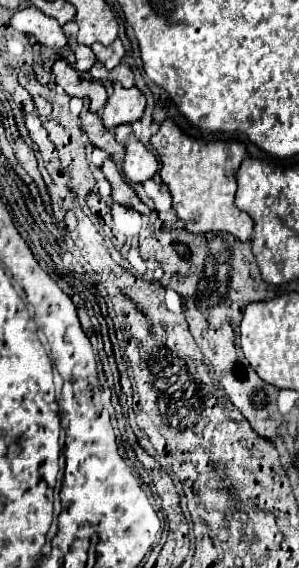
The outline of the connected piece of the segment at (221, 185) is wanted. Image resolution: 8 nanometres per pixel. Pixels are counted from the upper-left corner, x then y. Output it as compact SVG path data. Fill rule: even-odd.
M164 121L158 127L158 133L150 139L152 149L160 155L160 177L168 185L174 211L186 223L184 229L190 233L206 233L206 231L226 231L238 237L240 241L248 241L252 237L252 217L240 211L234 205L236 195L236 177L234 169L240 167L246 157L244 143L230 143L222 139L204 141L186 135L174 121Z

